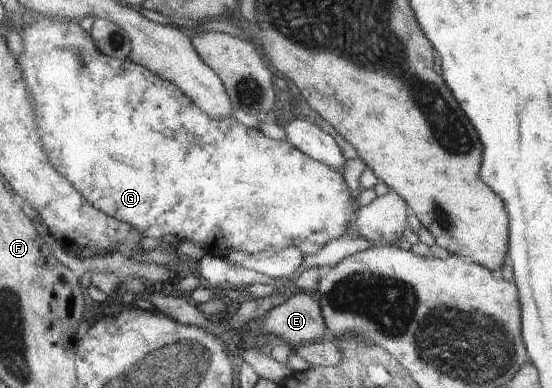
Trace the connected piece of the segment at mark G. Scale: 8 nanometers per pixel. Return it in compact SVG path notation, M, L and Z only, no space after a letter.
M45 17L35 20L30 25L25 25L20 30L20 35L23 39L23 54L16 57L16 61L29 91L28 97L32 102L38 133L49 162L61 176L69 180L73 188L82 194L82 197L89 204L103 212L104 215L130 224L149 242L154 243L163 240L166 236L173 235L180 242L199 244L206 254L221 258L225 258L233 251L254 255L267 249L278 251L295 247L301 251L303 258L305 258L320 251L330 240L343 235L347 224L355 218L358 210L355 201L356 193L349 190L339 171L330 169L326 164L303 154L289 141L278 141L265 136L259 128L249 128L233 116L212 119L186 94L183 94L175 84L163 80L160 76L153 74L144 66L131 62L128 58L121 60L104 55L96 47L90 33L81 28L77 21Z

